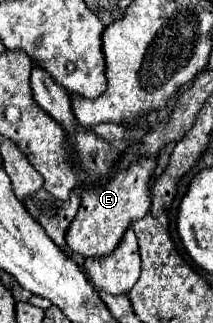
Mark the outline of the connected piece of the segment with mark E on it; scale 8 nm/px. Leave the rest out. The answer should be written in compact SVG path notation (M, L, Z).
M34 65L32 75L30 75L30 87L34 101L40 109L50 113L52 119L60 123L60 127L66 131L66 139L72 145L74 151L74 161L82 165L86 179L80 185L80 197L82 205L80 211L76 213L68 233L66 233L66 243L70 251L82 253L84 257L102 257L114 251L118 247L124 231L130 227L130 223L138 217L146 217L152 205L150 197L150 181L154 175L156 167L156 157L140 157L136 163L128 165L124 171L114 173L116 165L124 159L126 151L134 145L140 145L142 137L148 133L146 125L118 125L118 123L100 123L90 129L84 129L78 125L78 121L72 115L70 107L70 95L66 89L56 85L52 77Z

